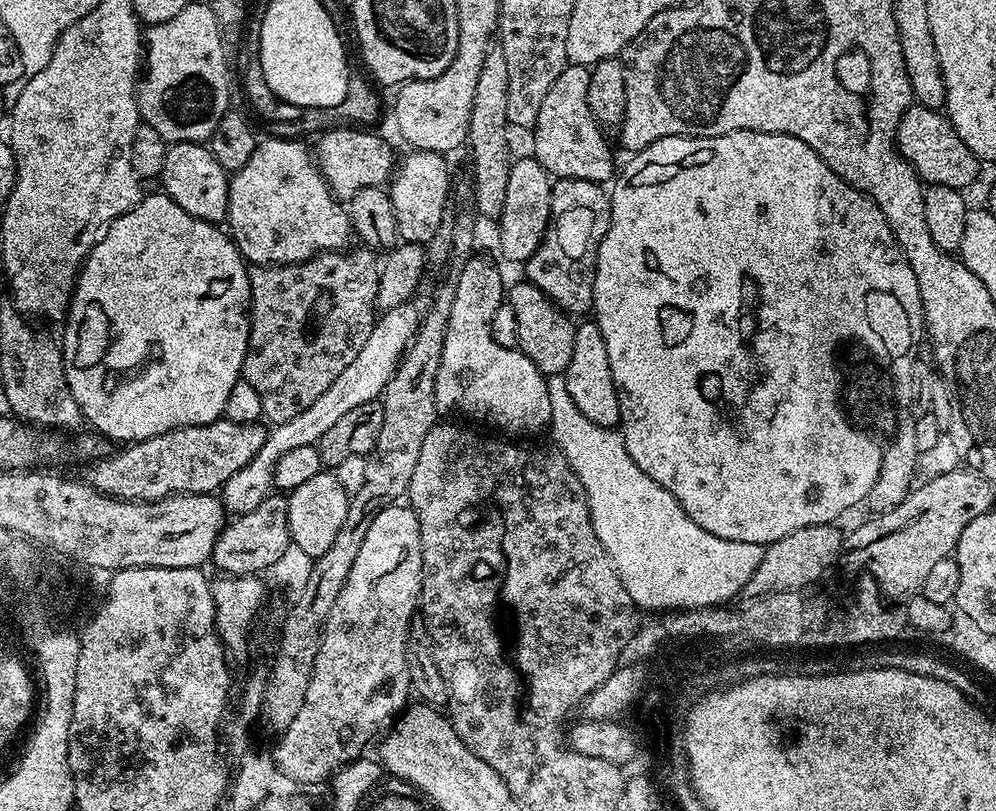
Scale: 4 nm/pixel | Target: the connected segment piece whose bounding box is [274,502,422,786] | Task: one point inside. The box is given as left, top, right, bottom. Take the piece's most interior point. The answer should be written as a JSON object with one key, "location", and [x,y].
{"location":[360,681]}

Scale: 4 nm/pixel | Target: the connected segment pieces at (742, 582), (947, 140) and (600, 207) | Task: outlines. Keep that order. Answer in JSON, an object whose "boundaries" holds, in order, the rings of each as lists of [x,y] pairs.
{"boundaries":[[[[563,374],[549,376],[547,381],[552,419],[550,433],[556,439],[555,447],[566,458],[574,474],[578,474],[586,490],[594,534],[598,534],[602,546],[607,550],[633,605],[640,610],[653,608],[656,612],[667,613],[669,610],[720,606],[731,601],[728,600],[731,596],[741,593],[758,564],[762,562],[764,548],[754,542],[734,542],[718,538],[702,530],[702,526],[698,526],[684,513],[680,503],[661,484],[654,482],[654,478],[647,476],[634,462],[634,458],[630,458],[624,445],[624,437],[619,431],[599,428],[581,414],[570,398],[570,390]]],[[[912,103],[902,114],[900,125],[896,128],[896,147],[899,148],[900,155],[906,158],[906,162],[910,162],[910,166],[919,174],[925,185],[942,184],[968,190],[980,176],[980,157],[973,154],[970,146],[962,142],[962,138],[958,138],[947,115],[935,108]]],[[[557,179],[552,186],[552,218],[534,254],[523,265],[527,283],[549,296],[573,318],[592,312],[598,246],[610,226],[612,202],[601,185],[585,180]]]]}

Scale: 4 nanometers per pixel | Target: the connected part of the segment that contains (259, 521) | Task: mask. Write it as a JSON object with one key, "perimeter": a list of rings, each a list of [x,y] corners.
{"perimeter":[[[269,494],[266,499],[258,504],[254,510],[249,512],[241,512],[235,517],[236,520],[227,525],[224,531],[216,540],[216,545],[212,551],[211,563],[217,564],[221,568],[220,572],[227,574],[229,577],[253,576],[264,574],[272,570],[281,557],[282,552],[286,550],[288,544],[292,543],[292,535],[290,534],[290,526],[288,525],[288,502],[283,495]]]}

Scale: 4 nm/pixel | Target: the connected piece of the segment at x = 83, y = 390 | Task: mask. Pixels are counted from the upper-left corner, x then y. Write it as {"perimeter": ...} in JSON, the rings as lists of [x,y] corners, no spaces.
{"perimeter":[[[156,190],[153,196],[145,195],[134,207],[126,213],[123,213],[112,223],[108,224],[103,229],[102,235],[104,237],[99,241],[98,239],[93,243],[92,248],[85,257],[84,263],[78,271],[75,282],[74,291],[74,309],[76,308],[76,332],[72,332],[68,336],[68,348],[66,344],[66,371],[68,374],[68,385],[70,386],[70,394],[74,394],[74,402],[78,402],[80,407],[81,417],[85,421],[88,420],[93,424],[95,431],[99,435],[107,438],[109,441],[124,440],[122,442],[137,442],[146,439],[152,439],[156,435],[163,432],[168,432],[174,428],[180,427],[198,427],[199,424],[214,423],[215,420],[221,419],[224,414],[224,407],[226,406],[226,398],[230,398],[230,390],[234,390],[234,386],[241,380],[244,371],[244,359],[246,358],[246,350],[248,349],[248,335],[250,334],[250,326],[248,325],[248,313],[252,299],[248,291],[250,290],[250,282],[248,281],[249,265],[246,263],[243,256],[240,255],[240,250],[236,246],[235,240],[223,227],[211,224],[205,220],[194,218],[190,214],[186,214],[186,210],[182,210],[182,206],[178,206],[178,202],[174,202],[168,196],[165,196],[163,191]]]}

